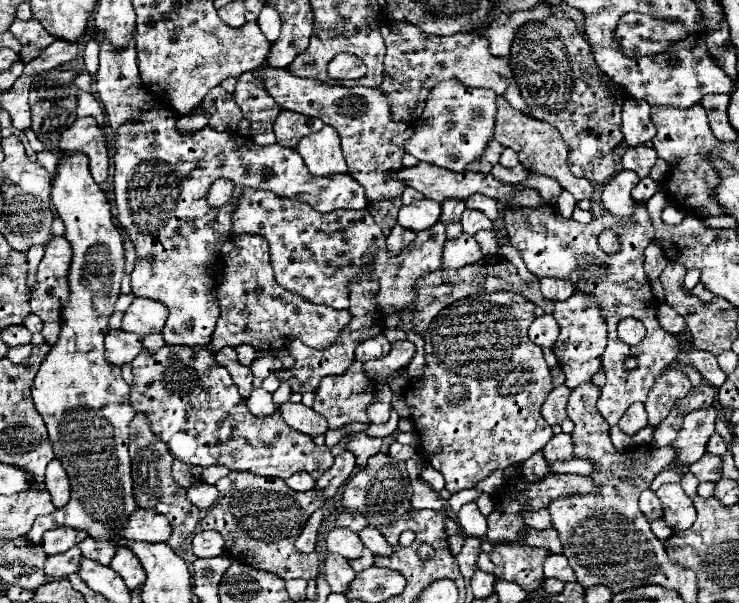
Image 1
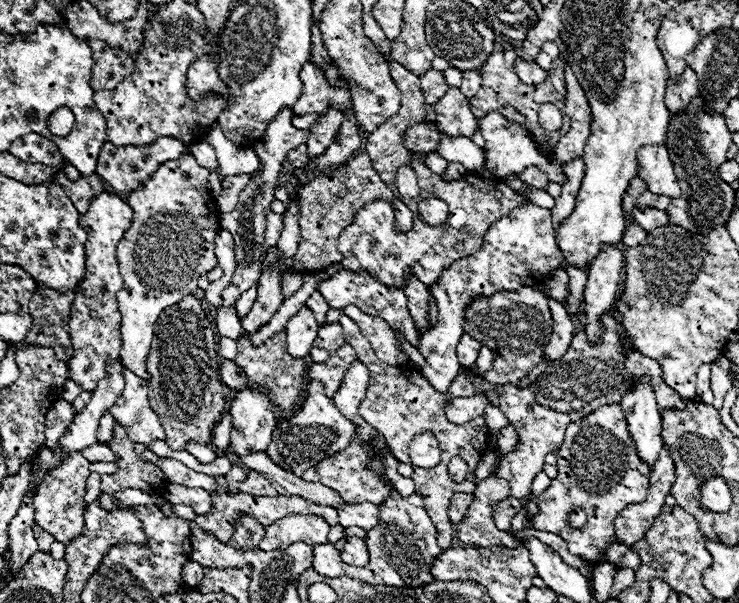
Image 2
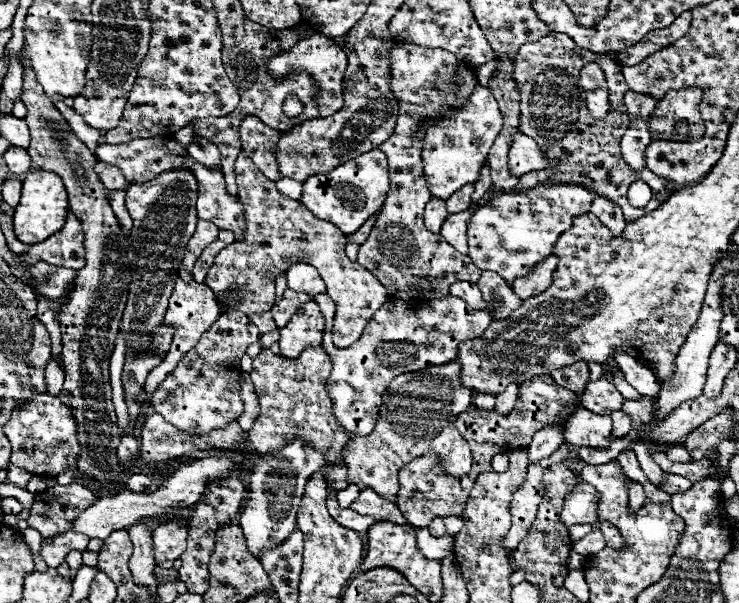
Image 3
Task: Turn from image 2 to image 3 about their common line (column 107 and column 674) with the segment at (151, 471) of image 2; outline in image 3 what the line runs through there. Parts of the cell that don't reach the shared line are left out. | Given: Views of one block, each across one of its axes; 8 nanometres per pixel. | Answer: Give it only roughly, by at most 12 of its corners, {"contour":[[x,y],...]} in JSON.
{"contour":[[666,474],[660,488],[668,494],[688,490],[690,480]]}

